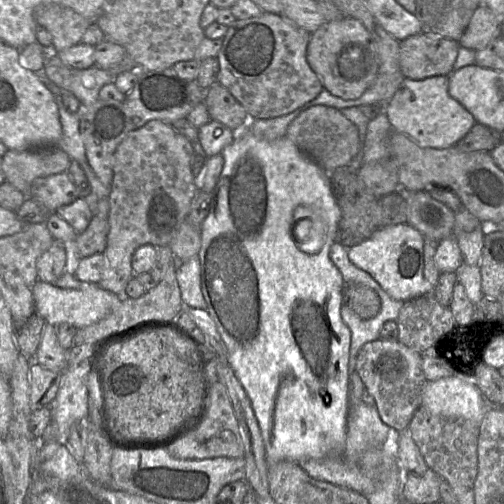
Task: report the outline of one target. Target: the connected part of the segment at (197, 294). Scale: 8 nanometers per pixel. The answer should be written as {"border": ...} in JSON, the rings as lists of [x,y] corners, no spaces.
{"border":[[[194,256],[177,269],[176,277],[179,284],[181,299],[185,306],[207,309],[201,290],[201,265],[198,256]]]}

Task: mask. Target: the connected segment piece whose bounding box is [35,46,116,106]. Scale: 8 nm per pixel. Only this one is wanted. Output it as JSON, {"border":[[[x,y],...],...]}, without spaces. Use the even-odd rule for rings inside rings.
{"border":[[[43,46],[43,52],[44,67],[35,72],[36,75],[41,81],[42,78],[48,77],[63,90],[73,93],[82,106],[93,104],[98,99],[100,89],[115,80],[113,73],[97,66],[77,69],[65,65],[53,46]]]}

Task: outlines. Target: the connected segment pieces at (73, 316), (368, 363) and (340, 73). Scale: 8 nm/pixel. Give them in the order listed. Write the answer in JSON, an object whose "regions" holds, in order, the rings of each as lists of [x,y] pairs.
{"regions":[[[[41,280],[31,288],[35,311],[46,323],[58,326],[63,323],[70,324],[77,329],[92,325],[116,311],[123,300],[123,296],[107,291],[99,284],[83,283],[78,289],[64,289]]],[[[383,338],[365,343],[358,352],[356,372],[373,396],[383,422],[397,431],[409,426],[421,405],[423,390],[428,382],[422,368],[422,356],[398,340]]],[[[347,16],[327,21],[312,33],[306,57],[323,87],[345,100],[362,96],[376,80],[380,68],[379,54],[370,33],[360,21]]]]}

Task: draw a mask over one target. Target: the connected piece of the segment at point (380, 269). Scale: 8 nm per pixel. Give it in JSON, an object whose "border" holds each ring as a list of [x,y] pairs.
{"border":[[[405,223],[382,227],[368,238],[348,248],[350,261],[366,271],[393,299],[409,301],[433,295],[432,285],[424,277],[425,238],[416,228]]]}

